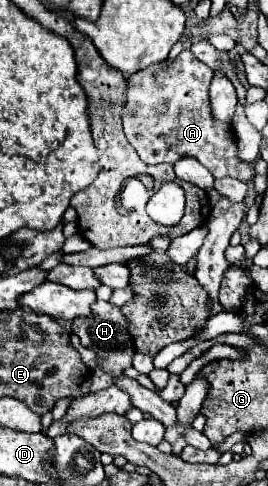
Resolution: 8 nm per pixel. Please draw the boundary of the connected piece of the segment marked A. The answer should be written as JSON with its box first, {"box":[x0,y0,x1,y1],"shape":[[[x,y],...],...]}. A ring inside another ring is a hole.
{"box":[123,51,251,181],"shape":[[[181,51],[181,55],[173,63],[163,61],[143,71],[137,71],[127,79],[129,91],[127,91],[127,105],[123,107],[123,131],[133,149],[139,153],[141,161],[147,165],[175,163],[177,159],[191,155],[201,165],[205,165],[215,177],[237,177],[241,181],[249,181],[251,165],[241,163],[237,159],[237,137],[233,125],[215,121],[211,115],[209,95],[207,95],[211,79],[213,79],[213,69],[201,63],[197,57],[193,57],[191,51]]]}

